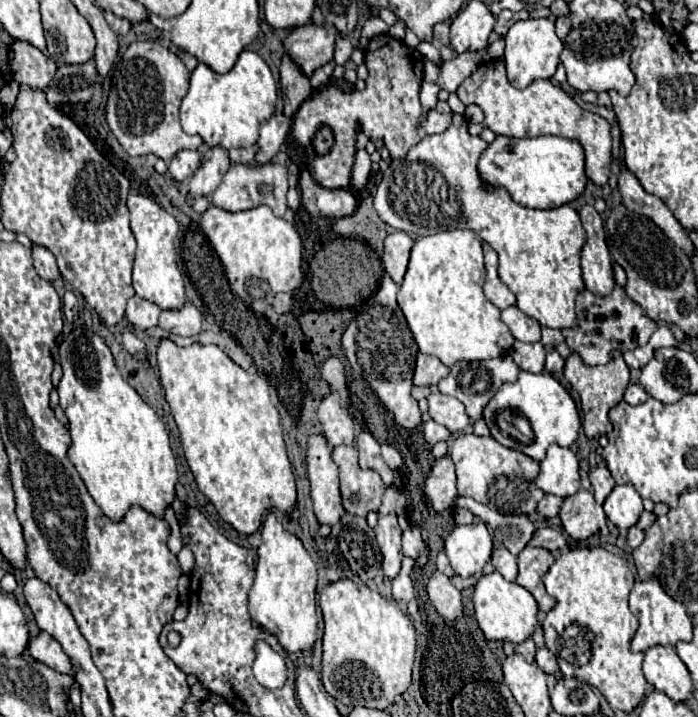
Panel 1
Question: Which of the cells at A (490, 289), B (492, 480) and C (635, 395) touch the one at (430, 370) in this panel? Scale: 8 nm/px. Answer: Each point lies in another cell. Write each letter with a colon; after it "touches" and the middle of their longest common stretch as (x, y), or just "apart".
A: apart
B: apart
C: apart

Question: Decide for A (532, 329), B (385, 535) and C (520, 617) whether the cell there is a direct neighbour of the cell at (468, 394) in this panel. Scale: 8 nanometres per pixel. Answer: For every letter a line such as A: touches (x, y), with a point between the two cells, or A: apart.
A: apart
B: apart
C: apart

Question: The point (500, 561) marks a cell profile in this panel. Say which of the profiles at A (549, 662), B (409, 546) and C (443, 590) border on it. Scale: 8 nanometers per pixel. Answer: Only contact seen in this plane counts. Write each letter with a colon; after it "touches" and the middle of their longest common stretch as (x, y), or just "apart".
A: apart
B: apart
C: apart

